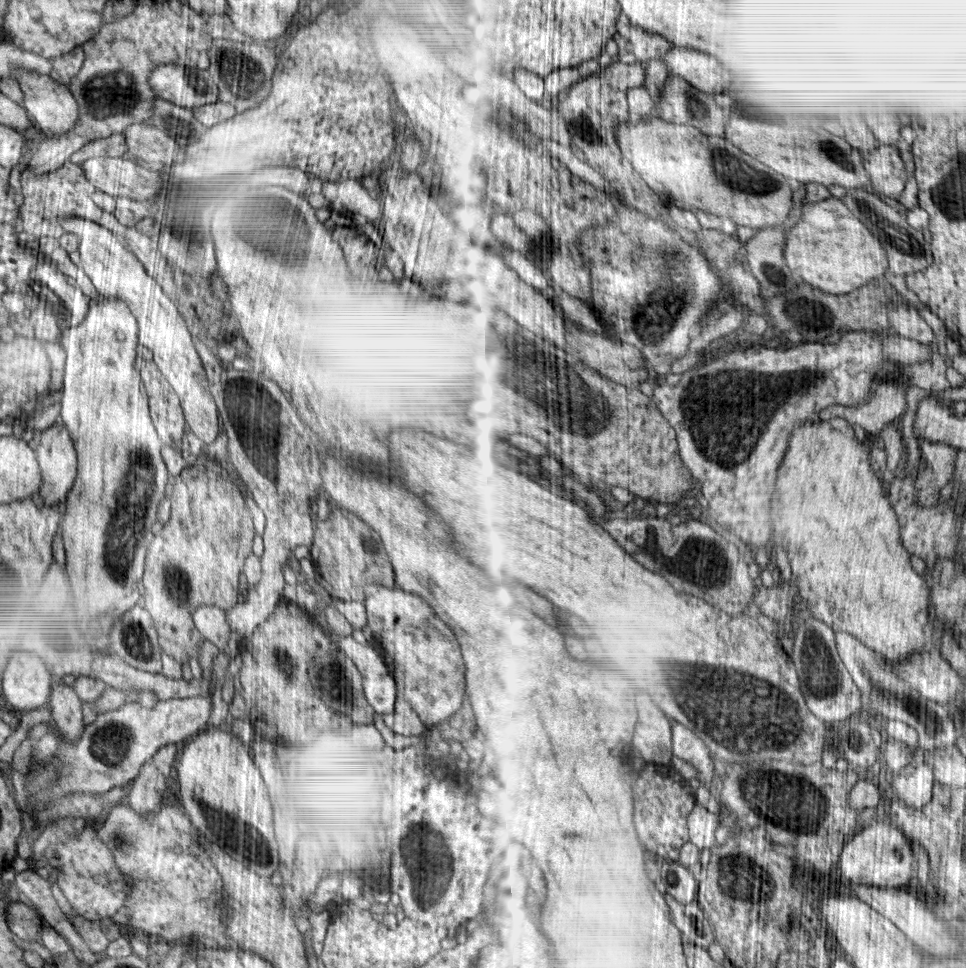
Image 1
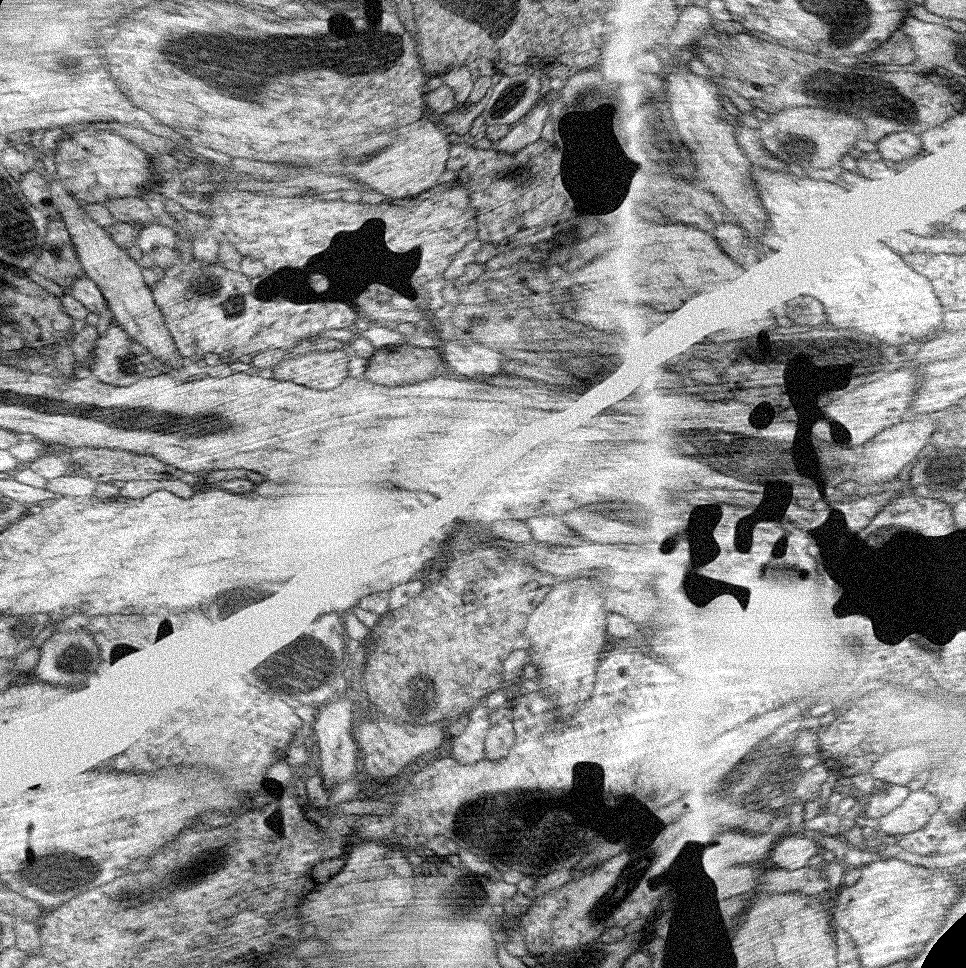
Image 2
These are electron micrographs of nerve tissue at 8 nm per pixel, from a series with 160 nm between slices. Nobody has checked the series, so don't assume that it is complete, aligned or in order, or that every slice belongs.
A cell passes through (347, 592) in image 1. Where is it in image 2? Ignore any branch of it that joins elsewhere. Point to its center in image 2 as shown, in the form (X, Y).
(390, 366)

